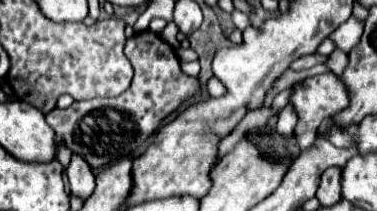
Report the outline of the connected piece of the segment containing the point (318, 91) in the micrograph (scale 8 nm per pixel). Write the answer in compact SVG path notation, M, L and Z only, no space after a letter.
M326 72L326 74L320 74L320 76L312 76L312 78L306 78L304 82L300 82L296 88L294 88L294 94L290 98L290 102L294 104L300 120L296 124L296 130L294 134L298 136L298 146L300 150L308 150L314 140L316 140L316 128L320 126L320 122L328 116L334 116L338 114L340 110L348 108L350 104L350 90L348 86L342 82L342 78L338 78L334 72Z

